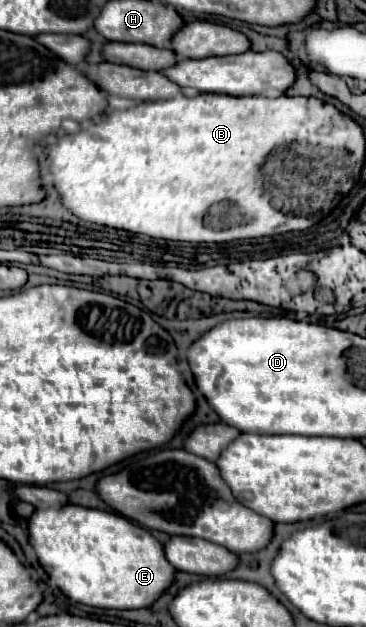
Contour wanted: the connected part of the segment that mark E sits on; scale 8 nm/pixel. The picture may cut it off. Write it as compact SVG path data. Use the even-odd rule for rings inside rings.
M62 505L54 509L36 509L28 519L28 543L58 589L82 605L100 609L140 609L148 607L172 583L176 569L166 561L160 543L140 525L122 519L116 513L88 509L80 505Z

